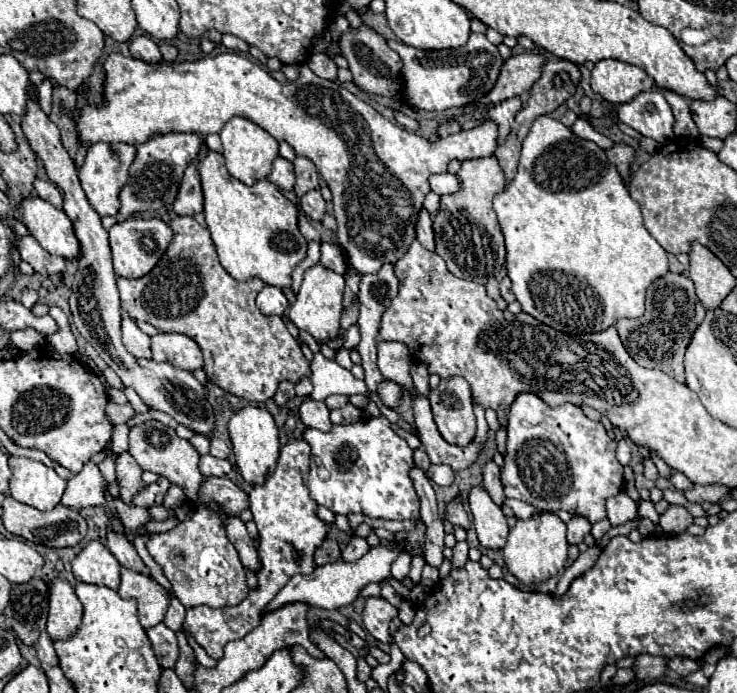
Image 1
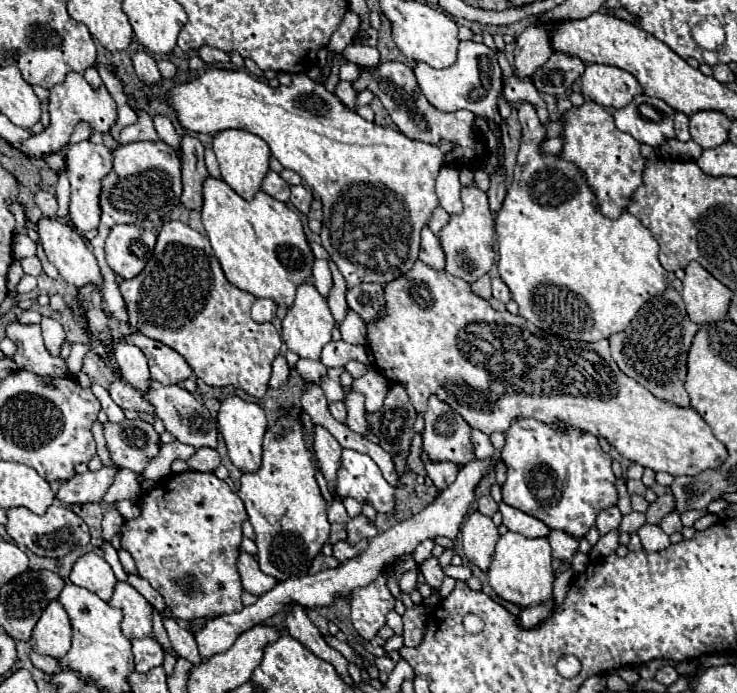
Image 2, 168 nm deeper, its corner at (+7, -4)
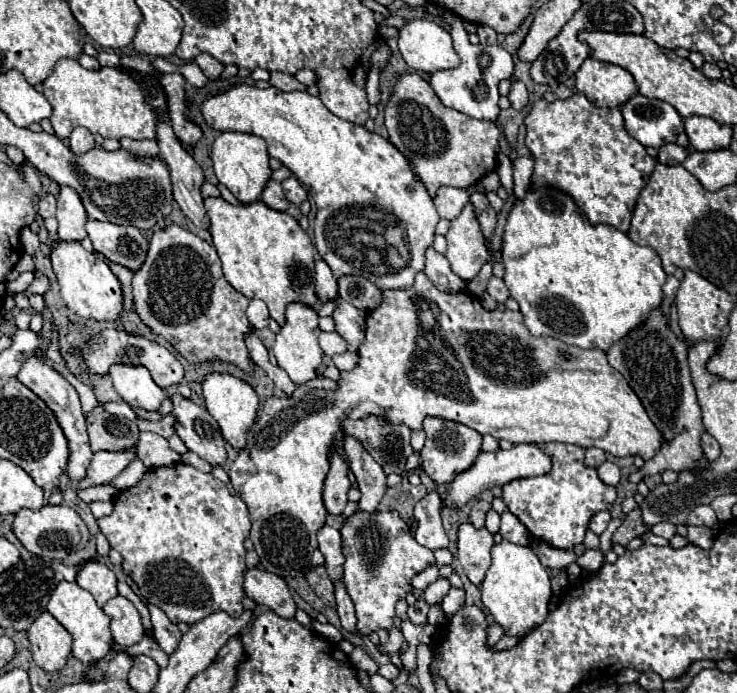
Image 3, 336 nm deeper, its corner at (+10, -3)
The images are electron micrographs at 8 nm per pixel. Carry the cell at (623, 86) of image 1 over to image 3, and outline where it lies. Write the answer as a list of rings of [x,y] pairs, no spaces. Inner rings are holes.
[[[586,58],[576,72],[576,90],[598,108],[618,108],[638,92],[638,86],[626,68]]]

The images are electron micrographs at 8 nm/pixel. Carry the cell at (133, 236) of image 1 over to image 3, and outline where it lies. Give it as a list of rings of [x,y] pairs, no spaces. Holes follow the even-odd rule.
[[[88,220],[86,232],[94,244],[94,250],[108,260],[130,270],[138,270],[144,264],[148,240],[134,226],[116,226],[112,222]]]

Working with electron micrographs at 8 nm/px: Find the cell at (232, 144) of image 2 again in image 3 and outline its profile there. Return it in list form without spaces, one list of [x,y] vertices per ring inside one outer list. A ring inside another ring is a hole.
[[[222,132],[214,144],[212,144],[212,162],[214,162],[214,174],[220,184],[224,184],[240,202],[250,204],[256,202],[270,180],[270,166],[268,166],[268,150],[266,142],[254,134],[242,134],[242,132]]]

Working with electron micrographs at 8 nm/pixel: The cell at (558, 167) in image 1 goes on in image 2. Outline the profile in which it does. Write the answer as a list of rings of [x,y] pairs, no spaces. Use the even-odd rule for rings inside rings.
[[[523,103],[519,109],[519,121],[523,127],[523,137],[521,137],[521,147],[519,147],[519,155],[517,155],[517,165],[515,165],[515,173],[513,173],[513,183],[511,189],[507,191],[507,197],[501,205],[501,209],[495,213],[495,231],[497,231],[498,241],[498,272],[501,279],[505,281],[505,285],[511,291],[511,297],[515,299],[515,303],[519,305],[519,315],[523,315],[527,321],[531,321],[533,325],[537,325],[539,329],[565,337],[565,339],[579,339],[579,341],[599,341],[599,339],[607,339],[611,333],[615,331],[623,331],[623,327],[627,327],[631,323],[631,319],[637,315],[637,311],[641,309],[641,305],[651,297],[657,295],[659,291],[663,291],[667,287],[665,281],[665,269],[659,263],[659,245],[655,243],[653,235],[641,225],[641,221],[631,215],[629,211],[623,211],[619,219],[609,219],[601,213],[595,191],[589,187],[585,173],[581,167],[577,167],[575,163],[563,159],[561,155],[543,155],[541,153],[541,145],[547,137],[545,125],[537,119],[537,113],[533,109],[531,103]]]

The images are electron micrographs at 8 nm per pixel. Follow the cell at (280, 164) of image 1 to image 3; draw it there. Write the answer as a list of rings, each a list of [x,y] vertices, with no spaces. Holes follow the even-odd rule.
[[[270,180],[262,192],[262,202],[266,206],[270,206],[272,210],[278,210],[278,212],[286,212],[288,210],[288,200],[284,198],[284,190],[278,182]]]

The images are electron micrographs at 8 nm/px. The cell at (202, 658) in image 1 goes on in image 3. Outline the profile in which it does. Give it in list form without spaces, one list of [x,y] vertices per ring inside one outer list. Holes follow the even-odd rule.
[[[150,604],[148,610],[150,610],[150,616],[152,616],[152,628],[154,628],[154,638],[156,638],[158,646],[164,652],[172,654],[176,650],[180,638],[182,638],[178,626],[172,624],[172,622],[168,622],[168,616],[158,606]]]

